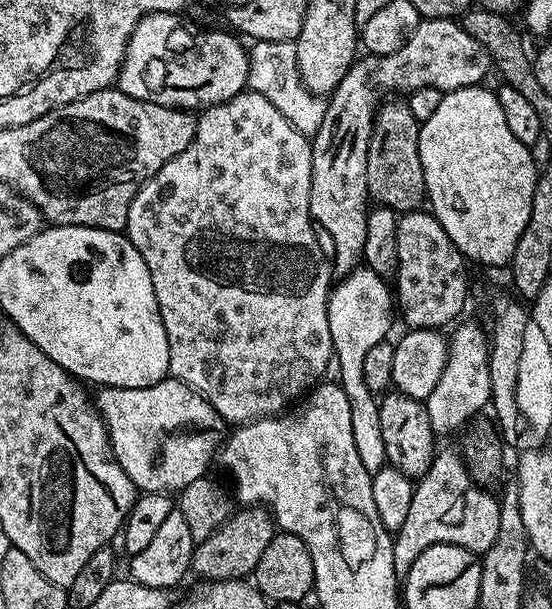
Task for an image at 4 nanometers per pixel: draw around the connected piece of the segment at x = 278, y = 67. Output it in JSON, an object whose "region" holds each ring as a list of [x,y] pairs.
{"region":[[[295,41],[255,42],[250,49],[247,88],[253,93],[270,99],[270,103],[274,103],[274,107],[282,111],[284,118],[305,137],[315,138],[316,134],[325,128],[325,98],[312,93],[300,78]]]}

